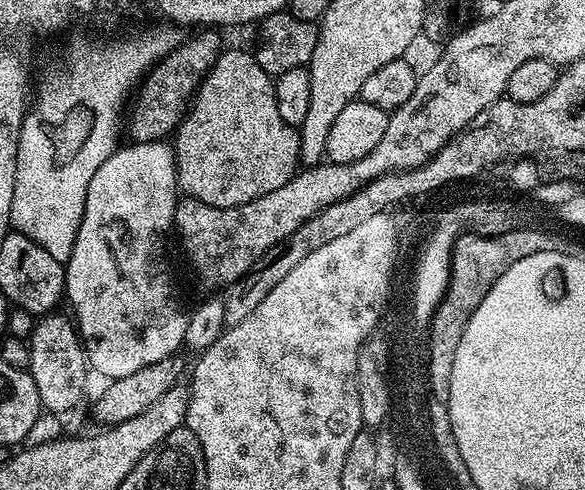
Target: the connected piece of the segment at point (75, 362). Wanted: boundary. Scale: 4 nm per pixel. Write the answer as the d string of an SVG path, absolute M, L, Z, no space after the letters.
M44 315L33 324L28 341L30 363L27 370L38 387L41 406L47 412L67 415L84 397L90 366L84 352L84 343L73 322L57 315Z

